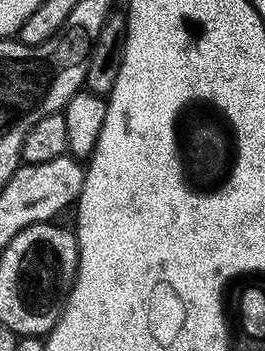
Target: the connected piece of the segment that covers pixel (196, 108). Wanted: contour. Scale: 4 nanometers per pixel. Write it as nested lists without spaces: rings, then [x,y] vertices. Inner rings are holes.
[[[189,96],[173,115],[173,156],[177,156],[177,172],[181,172],[181,184],[193,192],[193,196],[217,196],[229,188],[228,180],[237,176],[236,151],[231,150],[231,137],[237,132],[237,124],[229,120],[229,112],[209,100],[209,96]]]

